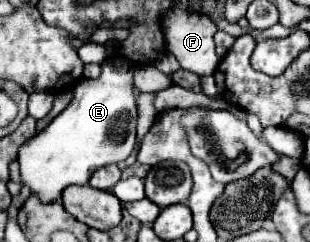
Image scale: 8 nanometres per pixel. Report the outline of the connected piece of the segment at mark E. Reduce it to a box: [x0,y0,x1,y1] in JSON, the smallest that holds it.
[18,59,136,203]

